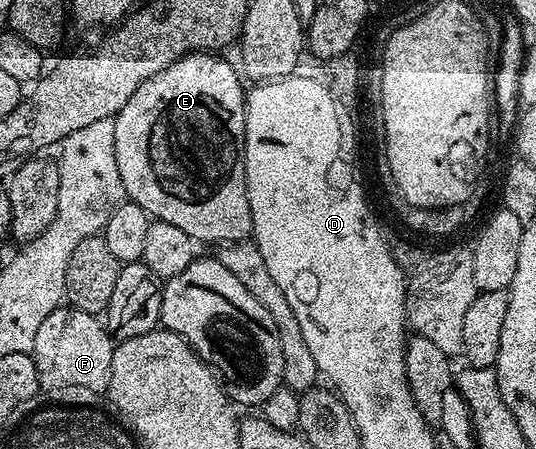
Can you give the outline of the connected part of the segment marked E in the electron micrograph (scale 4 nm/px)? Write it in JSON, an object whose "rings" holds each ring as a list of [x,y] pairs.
{"rings":[[[216,52],[182,56],[141,84],[115,117],[114,155],[127,201],[138,204],[155,221],[182,228],[198,244],[242,242],[252,233],[244,167],[246,86],[233,66]]]}

